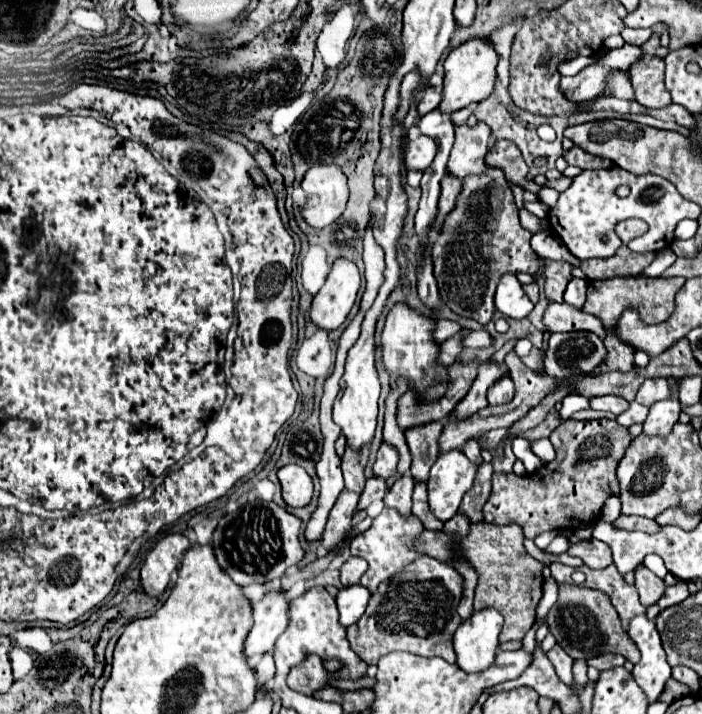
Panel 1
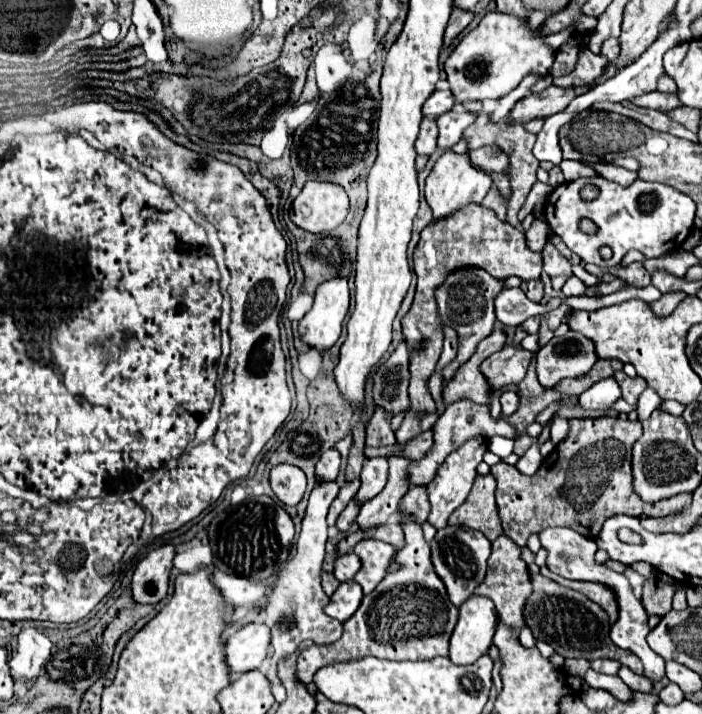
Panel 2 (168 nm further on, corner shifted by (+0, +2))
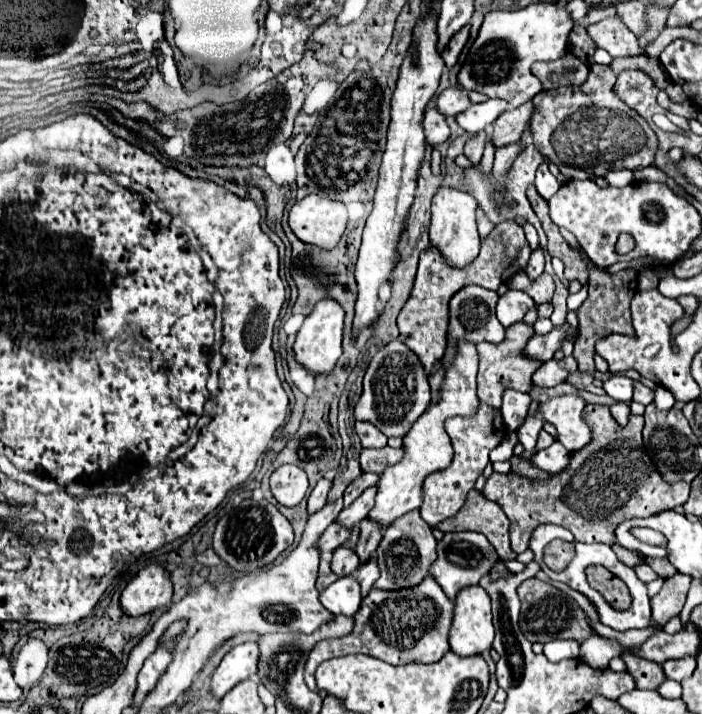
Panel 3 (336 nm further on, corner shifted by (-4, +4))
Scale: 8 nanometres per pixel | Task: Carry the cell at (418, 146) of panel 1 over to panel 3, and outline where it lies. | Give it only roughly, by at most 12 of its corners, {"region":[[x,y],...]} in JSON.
{"region":[[427,107],[423,127],[431,147],[449,139],[449,125],[435,107]]}

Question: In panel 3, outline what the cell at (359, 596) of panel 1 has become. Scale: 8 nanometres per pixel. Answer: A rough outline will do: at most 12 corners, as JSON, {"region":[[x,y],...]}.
{"region":[[353,575],[337,579],[321,593],[333,615],[355,615],[361,589]]}

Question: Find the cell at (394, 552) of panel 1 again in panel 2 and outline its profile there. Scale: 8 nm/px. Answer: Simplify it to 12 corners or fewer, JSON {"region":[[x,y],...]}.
{"region":[[377,539],[355,545],[353,579],[367,595],[387,573],[397,549]]}

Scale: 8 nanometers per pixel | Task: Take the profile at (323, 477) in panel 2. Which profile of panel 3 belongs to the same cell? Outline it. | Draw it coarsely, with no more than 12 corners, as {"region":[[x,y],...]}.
{"region":[[319,479],[307,501],[307,511],[315,513],[327,503],[329,479]]}

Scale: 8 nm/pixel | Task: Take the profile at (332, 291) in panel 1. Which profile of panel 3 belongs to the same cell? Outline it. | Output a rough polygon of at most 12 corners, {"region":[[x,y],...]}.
{"region":[[321,299],[295,339],[295,359],[329,373],[341,355],[345,311]]}

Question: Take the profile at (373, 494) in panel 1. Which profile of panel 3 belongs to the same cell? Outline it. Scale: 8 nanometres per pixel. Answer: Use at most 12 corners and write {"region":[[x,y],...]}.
{"region":[[331,523],[319,539],[321,551],[335,551],[351,529]]}

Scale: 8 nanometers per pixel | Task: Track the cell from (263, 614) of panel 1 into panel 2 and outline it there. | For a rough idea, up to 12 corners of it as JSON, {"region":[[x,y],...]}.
{"region":[[251,623],[231,635],[225,663],[231,675],[259,669],[271,633]]}

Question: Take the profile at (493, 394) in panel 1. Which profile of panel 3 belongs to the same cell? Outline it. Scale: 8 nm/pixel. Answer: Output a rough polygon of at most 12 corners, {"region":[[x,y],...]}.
{"region":[[507,389],[501,415],[517,431],[527,417],[529,393]]}

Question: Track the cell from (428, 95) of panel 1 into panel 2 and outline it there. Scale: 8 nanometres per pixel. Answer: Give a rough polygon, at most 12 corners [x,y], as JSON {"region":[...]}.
{"region":[[435,91],[423,105],[425,117],[439,117],[455,107],[451,91]]}

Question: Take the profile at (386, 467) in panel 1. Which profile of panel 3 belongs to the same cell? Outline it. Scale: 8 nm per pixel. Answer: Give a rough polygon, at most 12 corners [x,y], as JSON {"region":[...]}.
{"region":[[369,487],[347,509],[339,523],[353,529],[375,503],[375,489]]}

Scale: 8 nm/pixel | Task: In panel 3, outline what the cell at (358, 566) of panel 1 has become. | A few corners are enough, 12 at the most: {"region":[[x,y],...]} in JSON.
{"region":[[335,549],[331,569],[351,575],[361,561],[353,549]]}

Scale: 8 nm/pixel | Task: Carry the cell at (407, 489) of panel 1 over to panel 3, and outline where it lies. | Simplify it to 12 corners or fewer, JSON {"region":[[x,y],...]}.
{"region":[[427,575],[403,591],[373,589],[317,665],[365,653],[391,665],[435,663],[449,651],[453,601]]}

